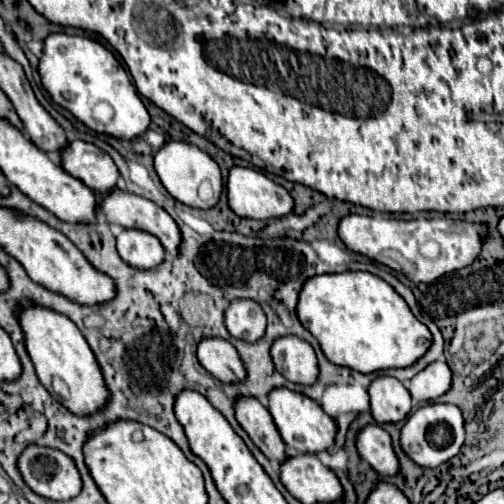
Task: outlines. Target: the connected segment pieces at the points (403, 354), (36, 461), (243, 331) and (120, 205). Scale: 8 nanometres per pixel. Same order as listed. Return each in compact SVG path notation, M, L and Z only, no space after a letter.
M344 271L310 277L300 291L296 315L300 323L318 339L322 353L334 365L350 367L360 373L372 373L388 367L408 367L420 359L432 343L428 327L412 315L406 301L384 279L366 271Z
M28 445L28 447L20 453L16 465L18 465L18 471L20 471L24 483L26 483L36 495L40 495L40 497L44 497L44 499L50 499L50 501L66 501L66 499L76 497L76 495L80 493L80 489L82 489L80 473L78 473L76 465L74 465L74 461L72 461L68 455L60 453L58 449L40 447L40 445Z
M234 299L224 311L224 323L232 337L252 343L264 335L266 315L260 303L252 299Z
M114 187L114 189L110 189L106 195L102 195L102 199L100 199L100 203L98 203L98 213L104 215L104 217L108 219L108 223L116 223L116 225L128 227L128 229L130 229L130 227L142 229L142 231L148 231L148 233L156 235L156 237L160 239L160 243L164 245L166 253L168 253L168 255L176 255L178 243L180 243L178 225L174 223L174 219L172 219L162 207L158 207L156 203L152 203L150 199Z

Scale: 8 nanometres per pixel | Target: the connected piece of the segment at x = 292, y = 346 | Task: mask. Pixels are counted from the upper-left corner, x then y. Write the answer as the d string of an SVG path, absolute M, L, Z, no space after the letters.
M294 335L278 337L270 347L270 357L276 371L288 381L300 385L316 381L316 355L308 341Z

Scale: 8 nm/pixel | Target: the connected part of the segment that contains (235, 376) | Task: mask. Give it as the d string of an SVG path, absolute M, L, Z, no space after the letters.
M218 337L200 339L196 355L200 365L216 379L226 383L244 379L244 365L240 365L240 357L234 345L226 339L218 339Z

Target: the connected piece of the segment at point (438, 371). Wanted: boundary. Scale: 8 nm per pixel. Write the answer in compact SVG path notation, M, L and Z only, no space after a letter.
M438 359L410 379L408 391L416 401L432 401L444 395L450 389L450 383L452 383L450 367L446 365L446 361Z

